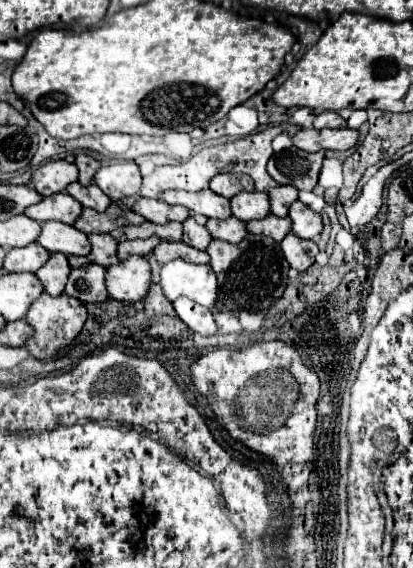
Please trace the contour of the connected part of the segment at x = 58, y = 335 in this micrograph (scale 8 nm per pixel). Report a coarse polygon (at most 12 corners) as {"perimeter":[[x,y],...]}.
{"perimeter":[[42,294],[28,310],[26,342],[38,360],[60,354],[82,330],[86,306]]}

